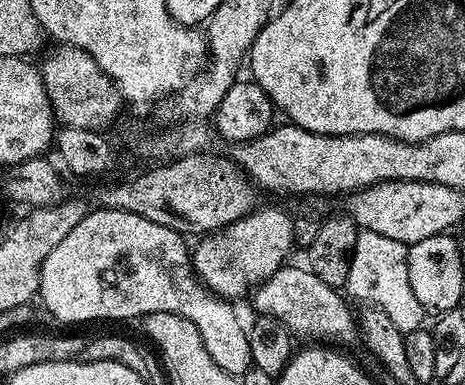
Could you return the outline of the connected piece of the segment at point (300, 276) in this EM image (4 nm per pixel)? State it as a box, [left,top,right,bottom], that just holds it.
[251,266,361,350]

